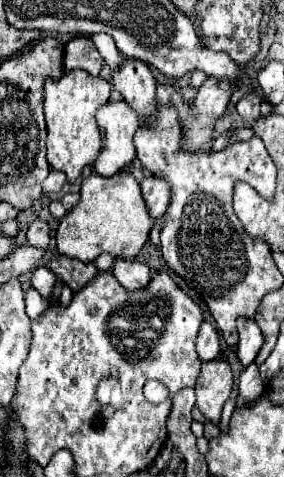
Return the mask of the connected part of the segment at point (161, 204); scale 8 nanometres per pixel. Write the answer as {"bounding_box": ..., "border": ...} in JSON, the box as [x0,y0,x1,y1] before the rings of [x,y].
{"bounding_box":[141,176,169,218],"border":[[[147,176],[141,180],[141,190],[143,190],[143,198],[149,206],[151,218],[159,218],[167,206],[169,206],[169,184],[165,184],[165,180],[161,180],[159,176]]]}

